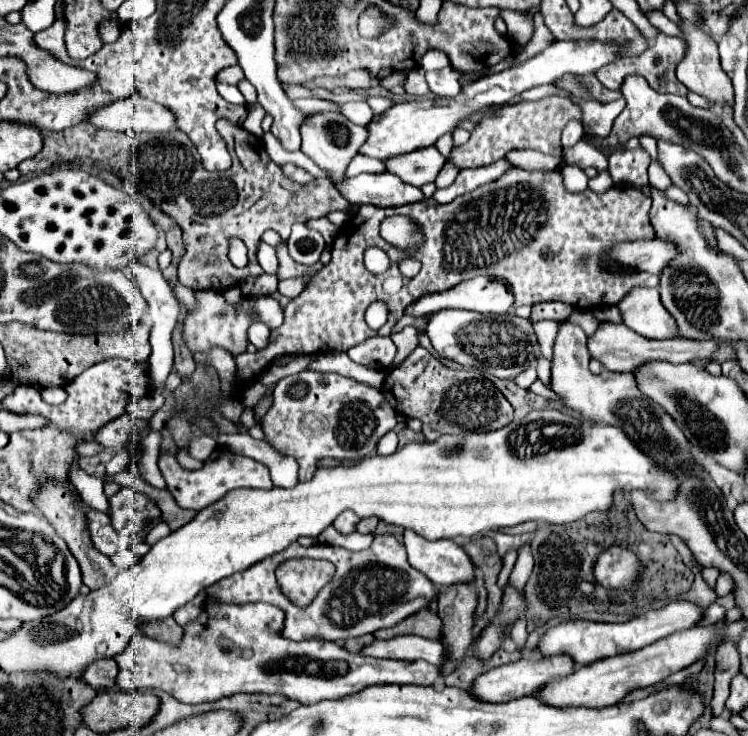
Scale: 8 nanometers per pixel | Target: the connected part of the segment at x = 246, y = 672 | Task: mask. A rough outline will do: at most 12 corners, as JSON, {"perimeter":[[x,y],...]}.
{"perimeter":[[264,602],[212,604],[180,646],[136,634],[118,686],[200,704],[300,704],[434,684],[428,662],[280,636]]}

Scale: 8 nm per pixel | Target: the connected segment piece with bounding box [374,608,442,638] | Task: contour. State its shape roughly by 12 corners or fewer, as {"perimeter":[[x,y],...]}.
{"perimeter":[[424,608],[394,628],[376,630],[376,638],[420,634],[440,638],[442,620]]}

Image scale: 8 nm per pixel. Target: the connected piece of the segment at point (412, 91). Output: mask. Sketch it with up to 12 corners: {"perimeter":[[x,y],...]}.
{"perimeter":[[416,68],[402,84],[410,96],[426,96],[430,92],[424,70]]}

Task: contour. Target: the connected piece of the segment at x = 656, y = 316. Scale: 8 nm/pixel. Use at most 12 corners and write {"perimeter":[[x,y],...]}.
{"perimeter":[[656,288],[616,304],[622,322],[646,338],[674,338],[676,322]]}

